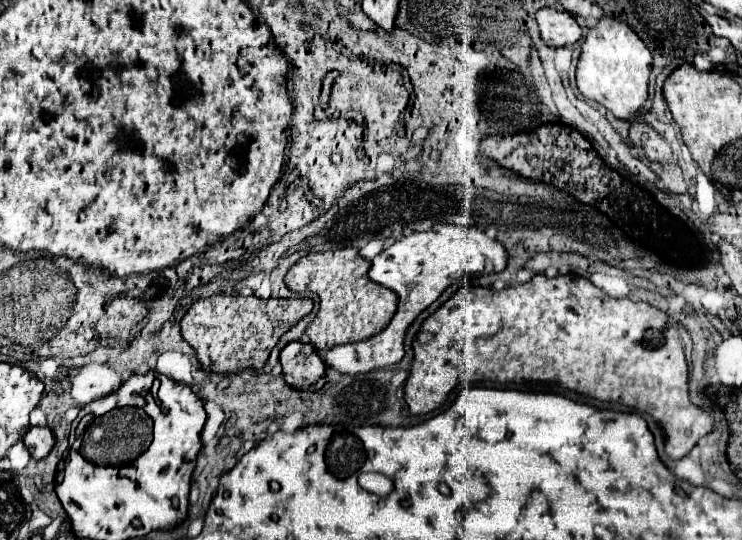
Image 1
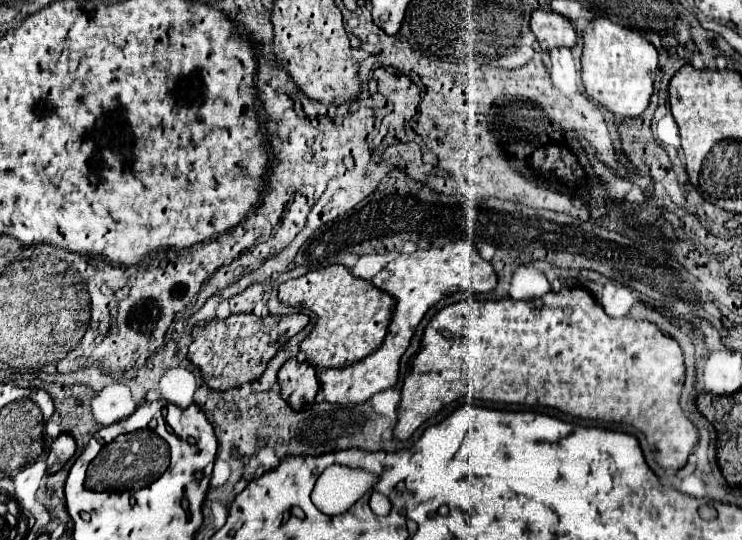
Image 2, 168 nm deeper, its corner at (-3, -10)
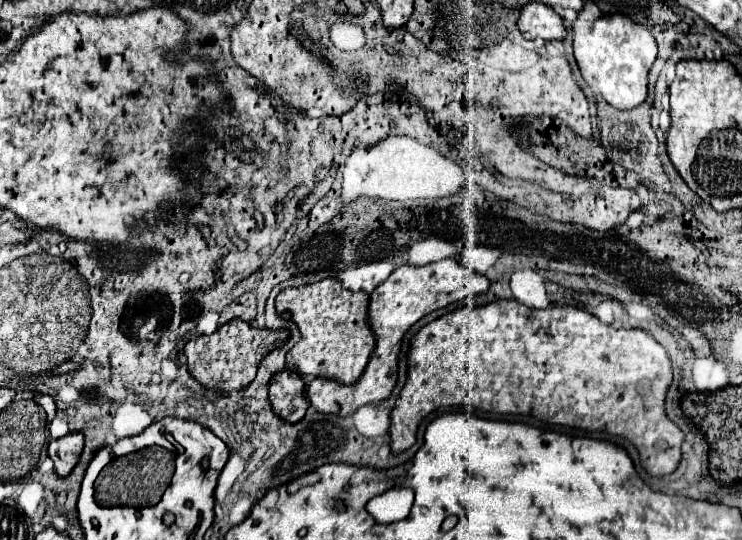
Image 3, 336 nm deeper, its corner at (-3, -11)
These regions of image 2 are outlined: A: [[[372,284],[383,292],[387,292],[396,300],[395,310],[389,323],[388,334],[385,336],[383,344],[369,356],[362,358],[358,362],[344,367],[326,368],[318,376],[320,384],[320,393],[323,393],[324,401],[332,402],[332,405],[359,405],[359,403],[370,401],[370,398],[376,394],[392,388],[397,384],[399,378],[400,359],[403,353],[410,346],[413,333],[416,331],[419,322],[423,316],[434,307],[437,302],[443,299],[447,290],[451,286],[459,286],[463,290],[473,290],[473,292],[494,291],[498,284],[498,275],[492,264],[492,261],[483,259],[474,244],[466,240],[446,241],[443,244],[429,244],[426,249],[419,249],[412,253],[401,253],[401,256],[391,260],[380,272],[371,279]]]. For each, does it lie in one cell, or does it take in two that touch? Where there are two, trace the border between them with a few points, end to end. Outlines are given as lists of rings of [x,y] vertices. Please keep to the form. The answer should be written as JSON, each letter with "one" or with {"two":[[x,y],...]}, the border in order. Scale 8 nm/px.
{"A":"one"}

